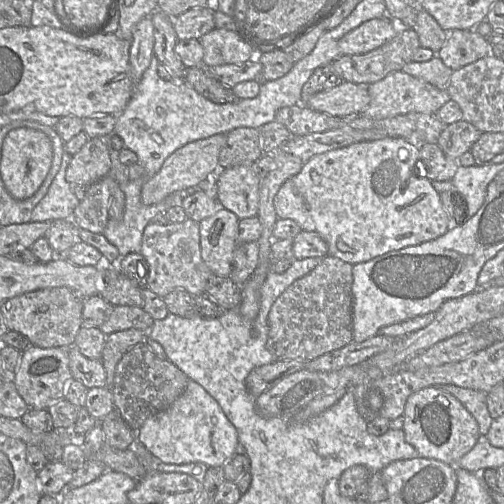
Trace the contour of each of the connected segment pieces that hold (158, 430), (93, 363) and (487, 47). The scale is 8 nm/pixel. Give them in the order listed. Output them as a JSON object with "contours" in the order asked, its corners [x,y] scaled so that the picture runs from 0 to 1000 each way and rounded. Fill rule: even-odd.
{"contours":[[[[379,752],[339,806],[286,835],[272,865],[290,891],[327,921],[399,917],[413,927],[442,927],[468,901],[474,883],[470,853],[435,800]]],[[[149,685],[135,688],[133,700],[145,752],[157,754],[175,772],[210,768],[210,738],[200,714],[169,708]]],[[[899,60],[865,105],[877,123],[899,141],[970,111],[976,95],[966,75],[940,60]]]]}

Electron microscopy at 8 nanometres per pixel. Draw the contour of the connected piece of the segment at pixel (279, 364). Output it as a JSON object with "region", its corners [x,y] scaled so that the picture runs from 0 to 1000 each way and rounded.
{"region":[[[546,714],[540,720],[508,728],[486,754],[490,776],[510,790],[571,744],[603,732],[607,718],[611,716]]]}

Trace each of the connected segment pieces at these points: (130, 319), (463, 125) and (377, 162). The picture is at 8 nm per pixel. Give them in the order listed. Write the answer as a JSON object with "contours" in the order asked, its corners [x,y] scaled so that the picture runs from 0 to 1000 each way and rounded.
{"contours":[[[[224,607],[198,655],[216,665],[226,659],[274,653],[292,661],[302,651],[306,633],[282,611],[272,607]]],[[[923,238],[885,248],[867,284],[879,302],[901,317],[933,300],[956,262]]],[[[770,270],[752,278],[702,284],[621,310],[603,323],[589,347],[571,355],[556,371],[546,387],[542,401],[550,431],[552,435],[577,435],[585,438],[601,458],[629,460],[647,478],[653,508],[667,510],[696,526],[722,522],[778,498],[861,476],[881,466],[895,452],[895,437],[879,411],[873,385],[857,369],[857,359],[845,351],[831,351],[821,343],[825,323],[831,317],[831,306],[833,292],[825,284],[812,282],[796,272]]]]}

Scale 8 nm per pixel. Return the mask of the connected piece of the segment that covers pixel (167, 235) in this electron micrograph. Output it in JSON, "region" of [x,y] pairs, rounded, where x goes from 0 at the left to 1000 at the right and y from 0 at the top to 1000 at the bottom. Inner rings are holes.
{"region":[[[377,433],[355,442],[298,440],[284,458],[278,504],[296,526],[290,569],[315,589],[349,573],[365,573],[381,587],[409,583],[411,558],[423,542],[399,508],[395,440]]]}

